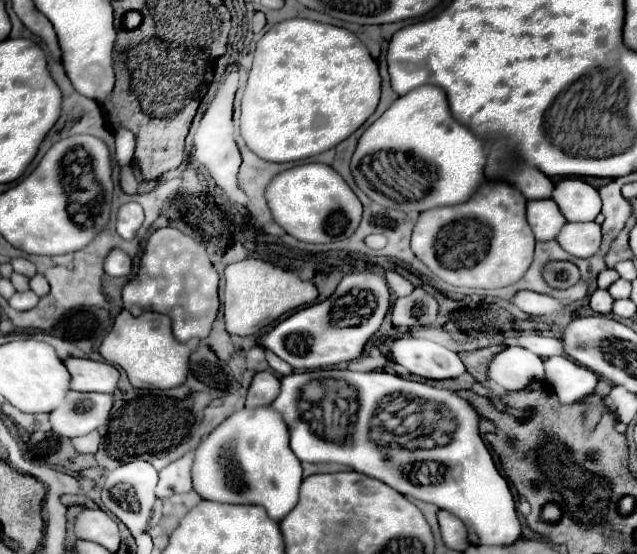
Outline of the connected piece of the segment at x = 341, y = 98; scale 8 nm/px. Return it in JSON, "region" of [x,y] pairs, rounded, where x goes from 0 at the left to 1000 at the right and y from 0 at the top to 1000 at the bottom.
{"region":[[[466,32],[435,43],[416,58],[403,83],[403,101],[397,105],[397,123],[391,130],[378,184],[378,245],[407,285],[422,292],[476,289],[526,267],[589,202],[598,173],[598,137],[592,112],[579,97],[576,83],[551,54],[479,32],[469,36],[469,51],[463,43]]]}

